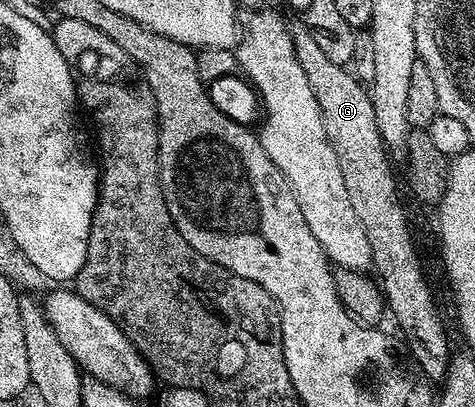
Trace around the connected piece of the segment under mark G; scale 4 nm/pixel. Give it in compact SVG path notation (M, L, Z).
M294 22L291 30L295 53L319 101L331 149L335 149L335 157L339 157L339 169L343 169L343 181L347 184L347 197L351 197L351 206L355 208L355 214L363 224L363 233L367 233L367 242L371 244L372 270L385 292L388 314L391 319L393 315L397 322L396 330L403 336L421 372L430 380L444 380L451 358L449 335L445 332L437 299L425 280L409 219L401 208L401 195L397 192L397 179L393 176L394 164L385 149L383 137L379 137L379 125L375 125L372 94L348 66L325 56L304 22Z

